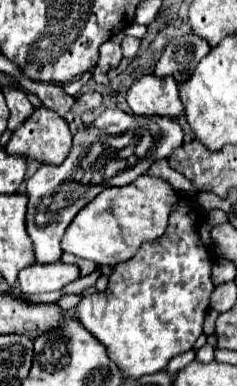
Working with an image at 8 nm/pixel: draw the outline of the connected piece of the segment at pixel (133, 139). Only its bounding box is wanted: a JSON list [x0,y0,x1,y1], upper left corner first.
[25,110,183,264]

